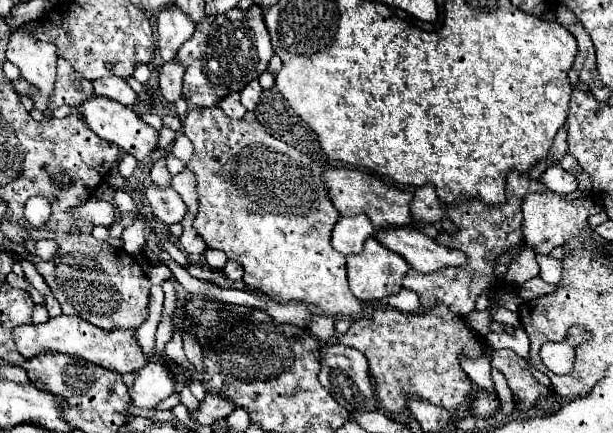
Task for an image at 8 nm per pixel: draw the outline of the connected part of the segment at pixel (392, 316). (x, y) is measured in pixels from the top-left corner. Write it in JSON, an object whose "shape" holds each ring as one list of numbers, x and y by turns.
{"shape":[[441,303,421,315,379,307,371,319,353,321,349,331,339,337,339,343,367,357,371,377,375,379,375,393,381,407,389,413,403,413,407,409,405,393,413,393,449,409,453,417,463,415,473,399,473,383,461,369,457,355,477,357,485,347,483,339,475,337,467,323]]}

